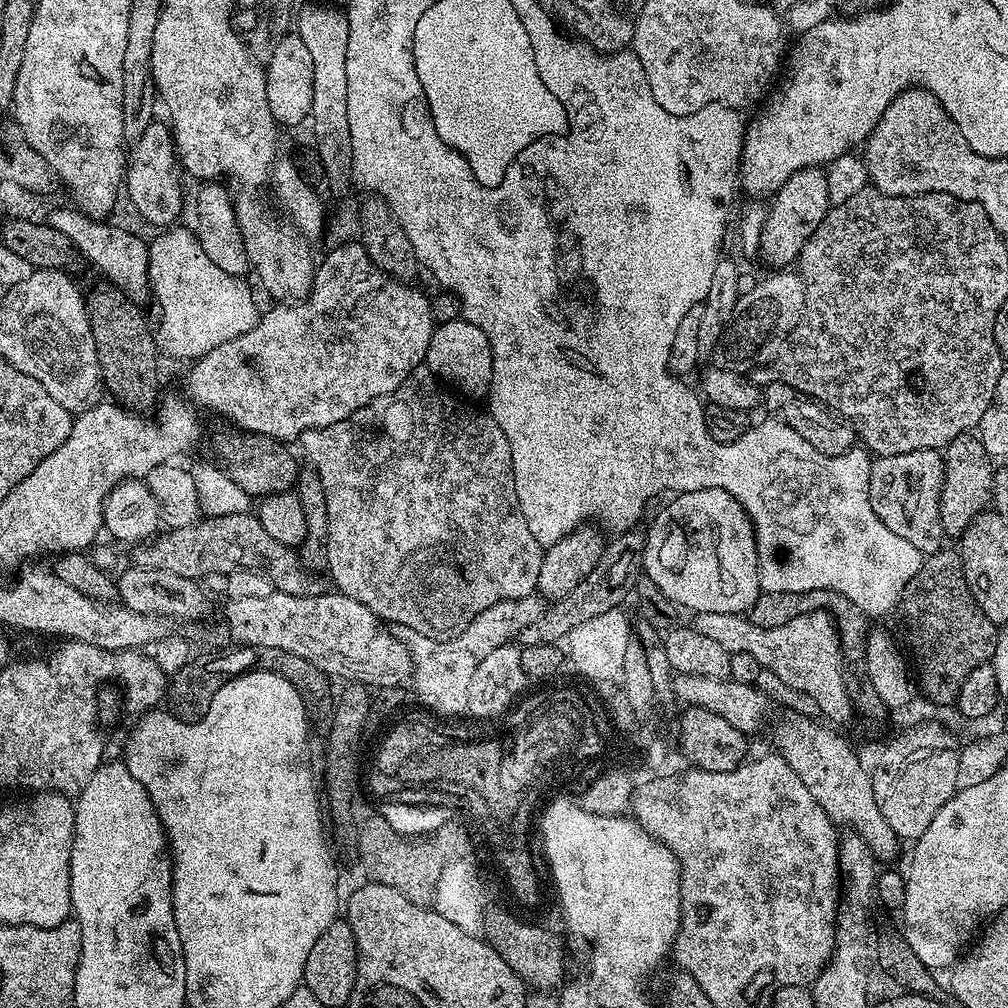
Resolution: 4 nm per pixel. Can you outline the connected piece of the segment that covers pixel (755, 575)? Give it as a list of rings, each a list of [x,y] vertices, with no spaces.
[[[707,488],[706,490],[694,490],[693,492],[683,493],[679,498],[673,499],[669,508],[664,508],[656,516],[656,521],[652,524],[652,529],[647,529],[644,538],[644,566],[642,572],[654,580],[655,585],[666,594],[673,603],[681,609],[692,608],[693,613],[709,612],[710,614],[747,614],[758,602],[760,593],[760,567],[758,566],[758,550],[756,549],[756,532],[752,529],[752,519],[748,512],[734,499],[726,490],[717,488]]]

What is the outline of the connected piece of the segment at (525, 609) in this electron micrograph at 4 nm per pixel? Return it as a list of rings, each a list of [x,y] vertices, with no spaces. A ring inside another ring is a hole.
[[[533,594],[517,600],[503,600],[482,610],[482,614],[478,614],[478,618],[474,618],[460,636],[449,640],[426,638],[426,634],[418,634],[401,624],[395,625],[394,635],[407,645],[408,652],[421,670],[422,677],[417,684],[424,700],[442,712],[456,712],[465,710],[465,697],[473,669],[477,669],[493,650],[498,650],[498,646],[513,643],[520,631],[542,616],[545,607],[544,597]]]

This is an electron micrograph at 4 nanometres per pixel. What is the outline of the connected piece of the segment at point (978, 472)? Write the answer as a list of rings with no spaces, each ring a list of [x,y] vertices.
[[[965,434],[954,438],[948,443],[948,447],[943,449],[944,457],[944,483],[940,486],[940,517],[942,518],[942,530],[945,537],[958,538],[978,518],[978,514],[985,511],[992,503],[992,479],[994,473],[993,457],[986,454],[979,436],[975,434]]]

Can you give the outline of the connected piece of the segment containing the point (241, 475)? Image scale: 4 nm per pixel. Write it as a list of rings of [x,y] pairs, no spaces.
[[[228,430],[232,432],[220,432],[212,440],[212,452],[224,473],[246,494],[253,498],[263,498],[270,494],[279,492],[290,492],[295,489],[296,477],[298,475],[297,453],[291,452],[287,443],[275,440],[262,434],[253,432],[242,432],[239,430]]]

